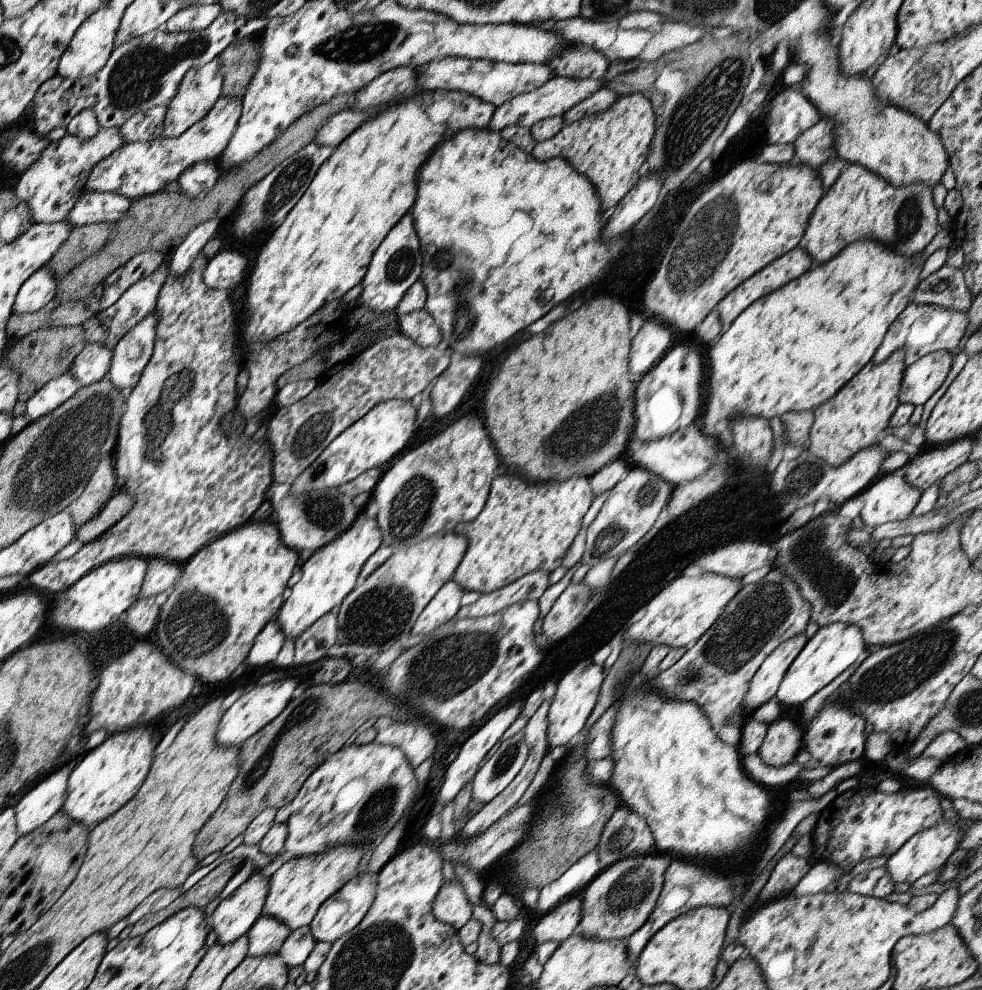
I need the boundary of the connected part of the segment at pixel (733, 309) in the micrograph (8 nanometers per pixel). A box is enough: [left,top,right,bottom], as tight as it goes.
[716,246,812,332]

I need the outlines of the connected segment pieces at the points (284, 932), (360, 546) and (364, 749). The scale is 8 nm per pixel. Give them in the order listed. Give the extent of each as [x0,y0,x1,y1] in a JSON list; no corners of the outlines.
[[247,914,291,957],[276,509,383,640],[284,741,420,857]]

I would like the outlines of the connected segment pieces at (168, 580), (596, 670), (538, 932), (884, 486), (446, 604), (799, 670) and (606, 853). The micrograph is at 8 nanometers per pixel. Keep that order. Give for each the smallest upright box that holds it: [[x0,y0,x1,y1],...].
[[139,558,182,598],[547,660,606,749],[531,894,583,944],[858,469,923,528],[411,579,464,635],[774,622,866,706],[597,804,655,869]]

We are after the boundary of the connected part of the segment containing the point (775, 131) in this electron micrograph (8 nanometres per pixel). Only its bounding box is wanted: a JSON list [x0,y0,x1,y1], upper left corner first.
[766,86,821,145]

